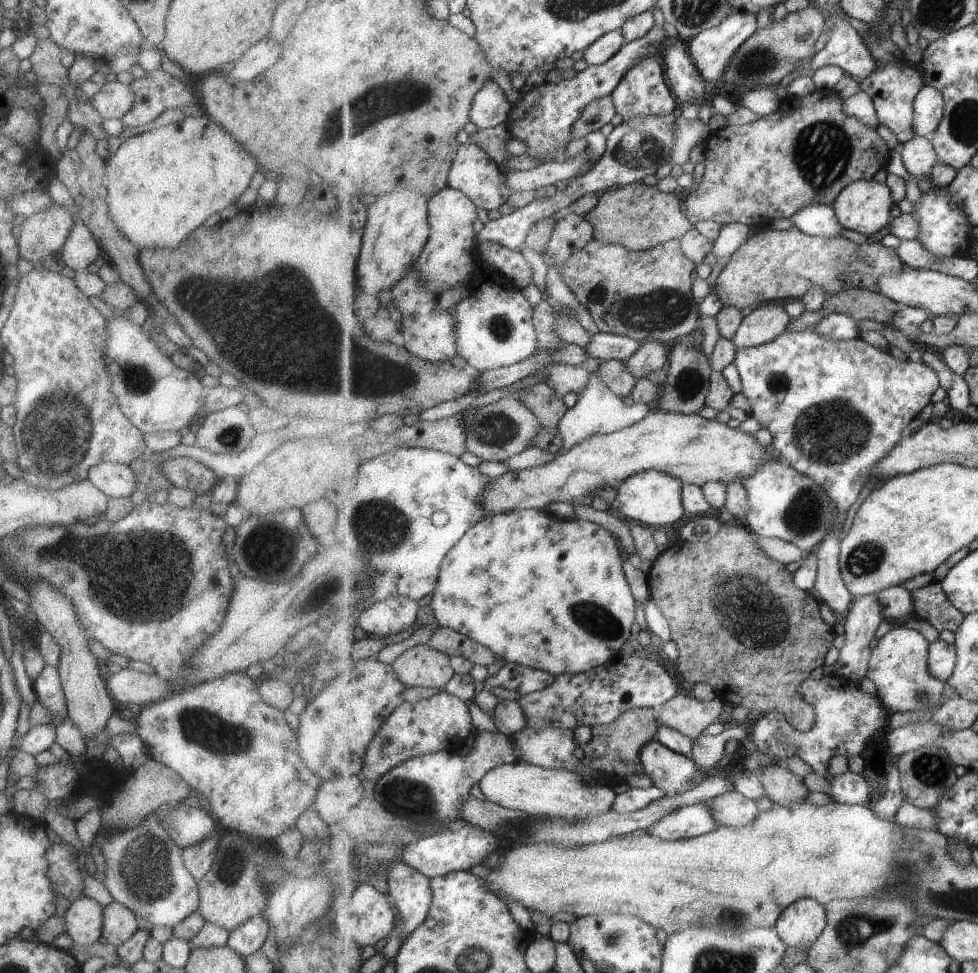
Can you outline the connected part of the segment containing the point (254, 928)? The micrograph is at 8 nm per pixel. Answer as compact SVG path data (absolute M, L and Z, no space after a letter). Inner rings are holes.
M261 915L253 916L231 930L227 945L243 957L254 954L262 948L268 929L267 920Z

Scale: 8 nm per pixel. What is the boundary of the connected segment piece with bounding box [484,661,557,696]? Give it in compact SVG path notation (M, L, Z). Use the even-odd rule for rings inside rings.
M507 661L497 675L486 678L484 686L490 689L503 686L523 696L552 686L556 679L557 676L551 672Z

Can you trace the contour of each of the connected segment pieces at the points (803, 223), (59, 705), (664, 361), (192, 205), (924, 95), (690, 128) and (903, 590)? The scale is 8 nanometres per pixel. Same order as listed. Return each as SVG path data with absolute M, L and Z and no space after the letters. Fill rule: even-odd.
M816 203L804 207L798 211L790 220L793 226L800 228L806 234L825 237L842 236L845 226L838 216L835 205Z
M47 664L38 678L32 680L32 685L36 700L44 703L55 714L52 724L56 728L63 717L66 717L64 707L67 704L59 670L54 665Z
M645 341L643 347L627 361L631 373L640 380L668 366L672 348L673 345L662 341Z
M206 114L199 117L187 116L181 121L164 125L147 132L140 133L135 136L127 136L117 150L114 150L112 156L106 161L106 174L104 176L104 184L107 188L107 201L109 213L114 219L116 226L122 234L126 236L131 243L142 250L143 248L165 248L176 249L181 240L188 237L194 228L198 228L208 216L212 216L214 212L224 210L226 206L230 206L232 202L238 200L238 196L242 196L242 192L250 186L252 176L258 170L258 162L228 131L225 131L218 123L215 123Z
M928 85L915 100L916 130L919 136L932 136L945 119L946 99L942 89Z
M680 114L678 116L678 132L676 132L676 148L673 152L673 163L679 165L686 164L693 147L704 137L704 140L708 140L710 134L712 134L712 131L708 124L703 124L700 119L697 121L687 119Z
M904 585L892 586L877 593L885 618L902 620L916 615L916 603L913 592Z

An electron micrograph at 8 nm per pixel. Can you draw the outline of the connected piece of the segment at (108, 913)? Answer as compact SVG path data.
M119 902L105 906L103 915L103 936L114 946L125 943L139 929L135 912Z

